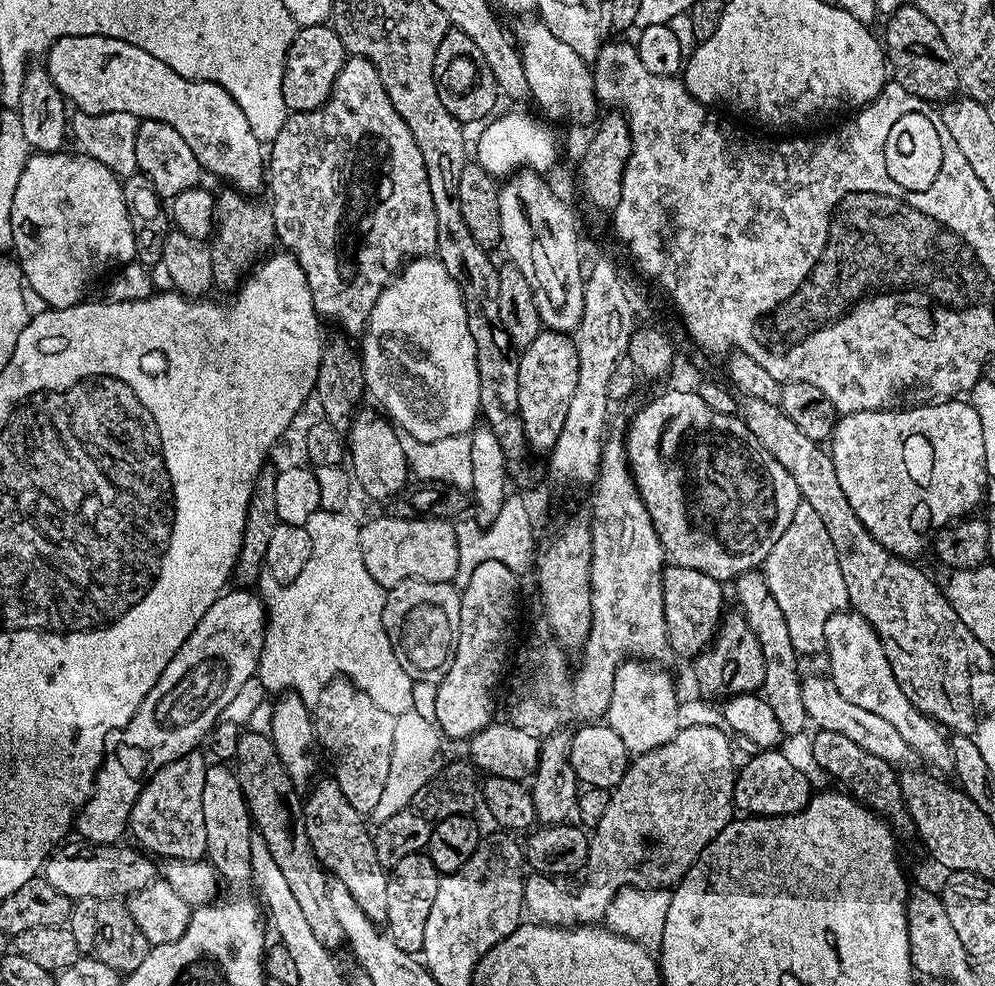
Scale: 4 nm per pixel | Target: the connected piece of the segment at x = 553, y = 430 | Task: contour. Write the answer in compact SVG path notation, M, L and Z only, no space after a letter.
M542 330L530 346L519 353L518 362L518 406L520 421L524 423L524 438L533 453L551 453L558 442L558 434L562 434L562 422L566 422L566 410L570 410L570 398L578 386L578 350L575 339L566 332L550 332Z

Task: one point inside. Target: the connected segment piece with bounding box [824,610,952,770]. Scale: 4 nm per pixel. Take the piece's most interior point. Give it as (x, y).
(860, 669)

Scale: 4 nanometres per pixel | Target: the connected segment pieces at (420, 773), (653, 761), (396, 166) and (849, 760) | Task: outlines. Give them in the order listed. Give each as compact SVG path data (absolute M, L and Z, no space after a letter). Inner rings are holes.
M419 710L402 713L394 722L394 750L390 754L390 775L378 806L370 813L373 821L379 822L398 814L398 810L409 807L420 791L441 771L440 740L442 733L431 719L428 720Z
M690 726L689 728L681 728L679 732L674 734L674 738L670 738L670 742L666 742L662 746L658 746L649 752L639 753L639 755L629 763L628 769L625 771L621 781L611 789L612 797L610 798L610 806L606 806L606 814L602 814L602 822L598 822L595 828L591 829L588 842L588 862L586 865L588 877L585 878L584 885L582 885L573 896L544 897L540 896L541 877L536 874L529 875L524 881L525 913L537 921L559 922L564 926L596 924L597 922L603 921L604 915L606 914L606 906L610 906L614 894L618 894L621 888L636 886L641 882L648 886L675 886L679 884L681 878L690 870L693 862L700 857L702 850L706 850L708 843L734 819L732 794L734 792L734 786L736 785L738 764L737 761L732 761L732 756L734 757L733 741L730 739L729 733L725 731L724 728L715 728L714 726Z
M349 55L347 59L341 63L340 72L336 75L336 80L332 84L332 93L328 95L328 101L325 102L320 108L315 108L309 112L293 112L287 117L285 124L282 126L282 130L279 131L278 136L270 140L271 146L276 147L276 204L272 208L272 217L274 218L274 226L276 227L276 240L279 241L286 249L288 255L293 256L298 262L298 266L302 266L302 270L306 274L306 282L310 286L310 294L312 295L312 301L314 302L314 310L317 316L323 318L325 321L333 320L338 327L341 328L344 333L349 337L359 337L363 333L364 329L368 327L368 319L370 314L374 310L374 302L378 302L378 298L382 294L382 290L387 288L392 283L394 277L397 275L398 269L405 263L406 257L418 257L427 256L435 253L436 239L438 238L438 222L434 222L434 198L430 198L430 182L426 178L426 166L424 165L424 159L422 154L418 150L418 142L414 142L414 134L410 134L410 130L406 126L406 122L398 114L398 110L394 110L394 102L390 102L390 98L386 94L386 90L382 86L382 78L378 76L378 70L372 65L371 61L367 60L365 56L353 56Z
M834 730L817 731L812 740L812 760L820 768L825 768L832 776L841 780L843 787L857 800L868 805L877 816L890 825L893 832L901 841L913 839L916 827L902 802L902 788L897 769L870 750L862 750L858 742L845 738L842 734L834 734Z

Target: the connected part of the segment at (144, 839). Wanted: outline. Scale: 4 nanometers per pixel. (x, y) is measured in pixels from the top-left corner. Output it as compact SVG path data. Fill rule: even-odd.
M197 750L162 765L148 777L134 802L130 821L130 832L136 835L135 843L141 849L160 858L183 860L198 860L207 853L208 819L202 814L202 786L206 786L208 767L205 753Z

